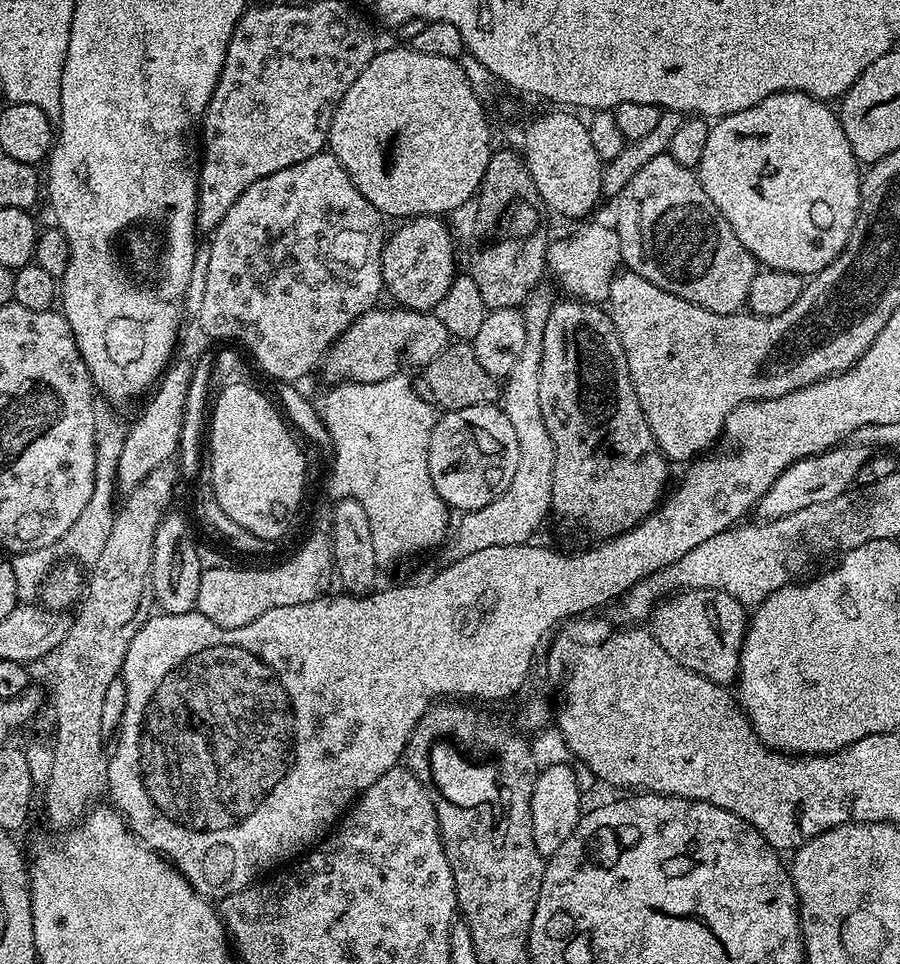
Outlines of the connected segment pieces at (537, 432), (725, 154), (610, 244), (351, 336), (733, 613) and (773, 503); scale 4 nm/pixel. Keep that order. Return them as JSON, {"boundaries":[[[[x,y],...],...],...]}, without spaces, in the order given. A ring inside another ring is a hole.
{"boundaries":[[[[533,299],[523,309],[524,325],[528,344],[524,353],[514,366],[514,370],[502,384],[502,407],[510,426],[514,426],[514,435],[518,437],[518,470],[510,486],[494,502],[482,506],[477,512],[465,512],[459,517],[460,525],[451,533],[447,541],[448,549],[444,560],[461,560],[474,550],[486,550],[490,546],[514,546],[526,544],[540,528],[544,515],[549,515],[552,507],[552,470],[556,453],[546,422],[542,422],[542,410],[538,406],[538,374],[540,373],[540,344],[544,340],[544,324],[548,321],[549,302]],[[533,303],[533,304],[532,304]],[[532,304],[532,305],[531,305]],[[529,307],[529,308],[528,308]]],[[[779,92],[746,110],[719,117],[708,129],[706,150],[702,150],[702,162],[698,169],[702,190],[706,190],[710,202],[718,206],[722,218],[730,222],[734,234],[738,234],[738,242],[742,242],[742,246],[750,250],[750,254],[756,259],[757,265],[765,269],[773,268],[779,272],[793,272],[795,276],[811,278],[840,257],[854,230],[854,222],[860,209],[862,168],[854,158],[854,150],[850,150],[850,142],[846,142],[846,130],[842,130],[839,115],[828,108],[831,107],[825,101],[816,100],[804,92]]],[[[592,224],[577,234],[576,240],[568,240],[565,244],[554,243],[547,249],[547,263],[556,271],[565,293],[588,302],[607,301],[608,291],[612,285],[612,277],[621,267],[620,239],[615,227],[604,224]]],[[[373,306],[364,312],[341,336],[329,346],[322,361],[322,372],[329,381],[329,385],[335,386],[341,382],[354,384],[369,384],[370,382],[382,382],[386,378],[397,375],[401,371],[400,364],[409,364],[413,370],[419,370],[424,365],[434,362],[442,350],[446,350],[450,343],[450,337],[443,322],[432,312],[414,312],[410,308],[391,306],[392,308],[380,308]]],[[[690,588],[669,595],[655,609],[650,631],[674,662],[694,670],[694,674],[702,674],[702,678],[710,678],[710,682],[728,686],[740,674],[740,651],[749,619],[745,605],[730,594],[713,588]]],[[[844,442],[828,451],[820,453],[819,456],[808,456],[804,460],[792,464],[779,476],[770,486],[770,490],[759,500],[756,512],[763,521],[786,518],[790,514],[798,514],[807,508],[821,508],[823,504],[829,504],[845,495],[851,485],[857,483],[856,476],[859,468],[870,459],[867,447],[855,442]]]]}

